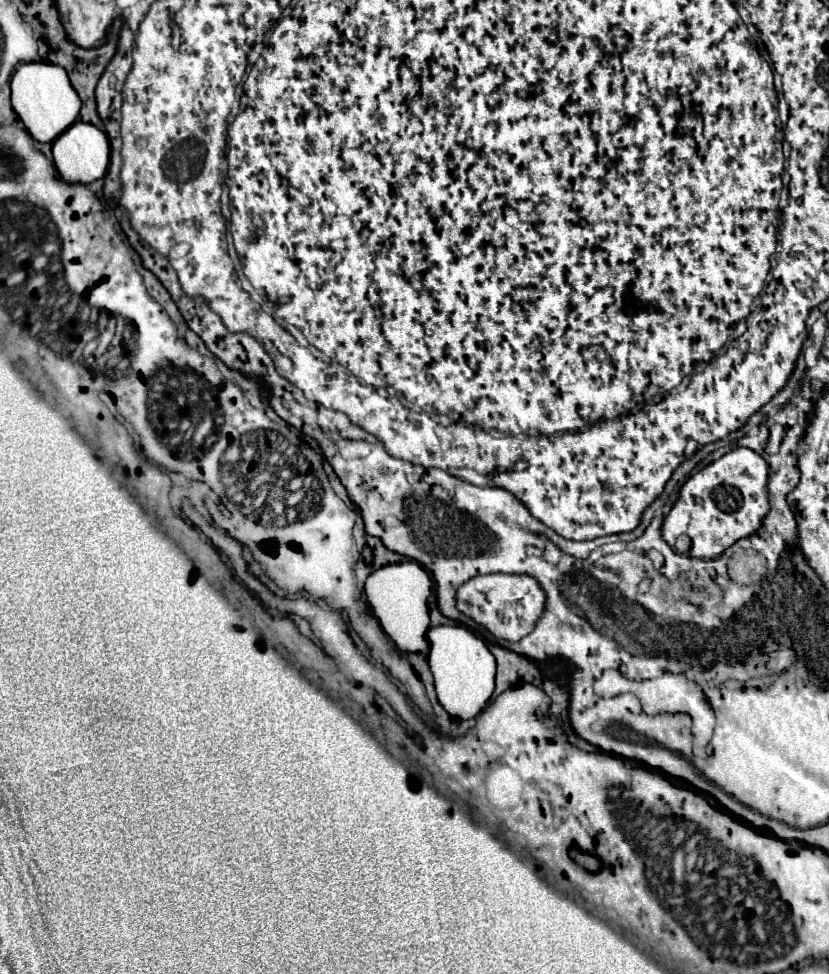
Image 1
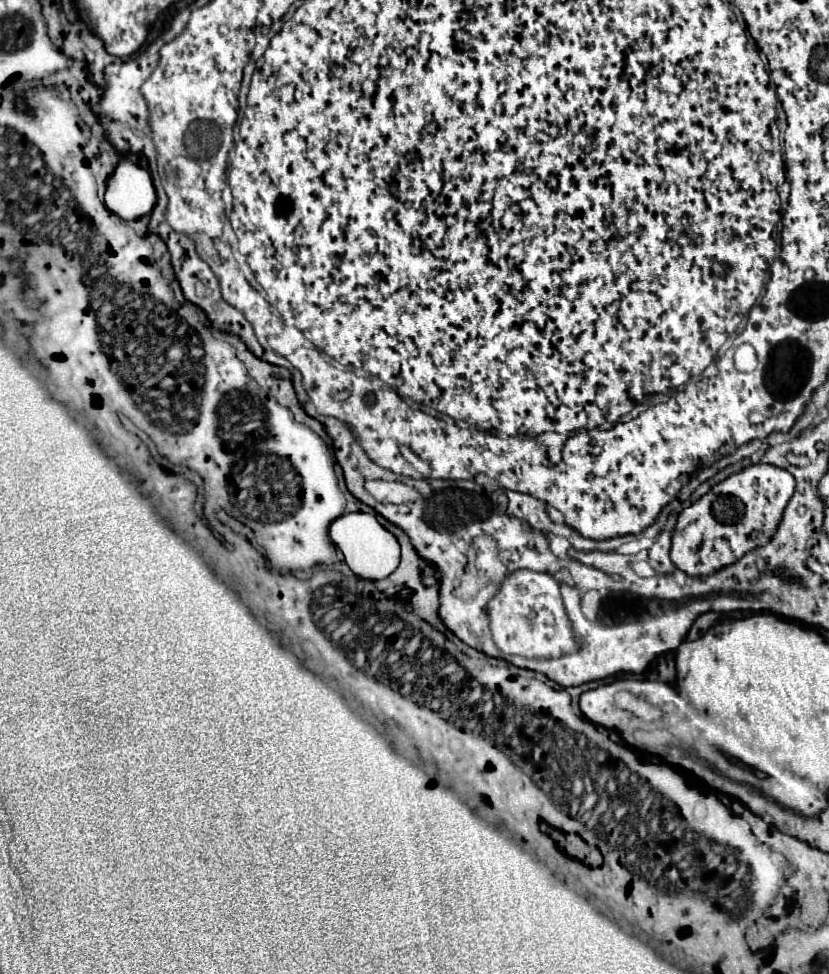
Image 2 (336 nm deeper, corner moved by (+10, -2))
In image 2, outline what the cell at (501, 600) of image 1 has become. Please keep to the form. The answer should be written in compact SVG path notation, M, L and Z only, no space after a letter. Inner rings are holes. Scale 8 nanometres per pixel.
M528 569L510 573L496 597L490 601L488 613L494 643L504 653L552 659L574 653L580 647L560 597L560 585L548 573L536 573Z

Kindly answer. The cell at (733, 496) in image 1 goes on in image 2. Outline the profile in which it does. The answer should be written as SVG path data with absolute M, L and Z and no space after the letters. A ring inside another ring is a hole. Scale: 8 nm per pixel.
M756 463L730 475L680 513L672 537L672 563L690 577L706 577L740 561L748 551L766 545L774 537L794 489L794 477L774 465Z

